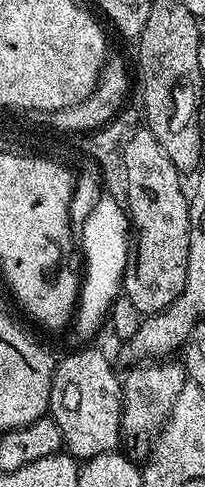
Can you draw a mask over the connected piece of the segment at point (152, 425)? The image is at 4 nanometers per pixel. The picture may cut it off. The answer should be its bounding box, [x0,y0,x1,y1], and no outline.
[120,362,186,462]

